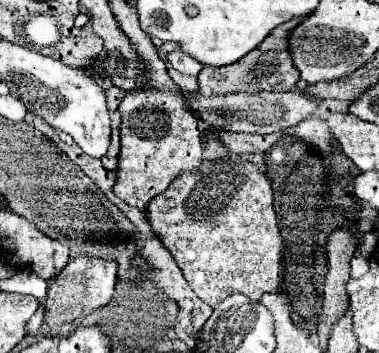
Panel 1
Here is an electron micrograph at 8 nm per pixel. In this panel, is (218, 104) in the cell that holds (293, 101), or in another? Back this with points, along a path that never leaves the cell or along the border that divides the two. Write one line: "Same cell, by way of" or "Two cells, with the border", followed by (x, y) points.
Same cell, by way of (230, 103)

